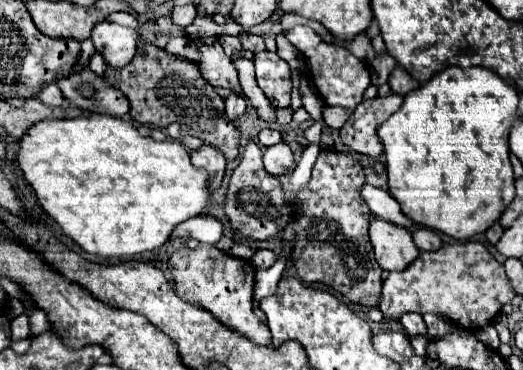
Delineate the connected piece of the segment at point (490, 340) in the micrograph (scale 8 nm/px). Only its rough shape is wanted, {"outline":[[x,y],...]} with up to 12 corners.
{"outline":[[492,324],[475,332],[476,337],[488,348],[500,346],[498,332]]}

